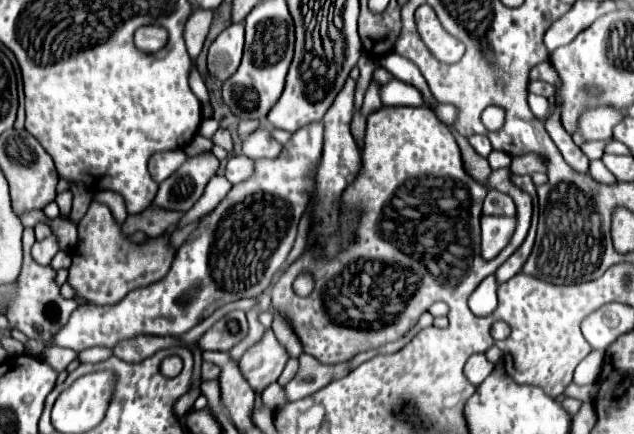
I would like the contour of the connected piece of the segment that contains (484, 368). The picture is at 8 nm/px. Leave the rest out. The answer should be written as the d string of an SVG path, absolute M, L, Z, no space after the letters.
M481 352L473 354L465 364L465 376L475 386L479 386L479 382L485 380L491 374L491 370L493 370L493 364L487 362L485 358L481 358Z

